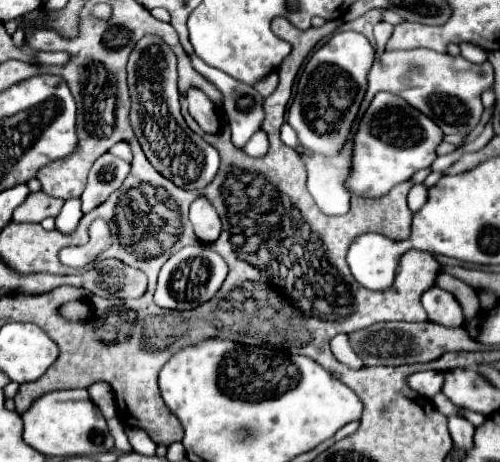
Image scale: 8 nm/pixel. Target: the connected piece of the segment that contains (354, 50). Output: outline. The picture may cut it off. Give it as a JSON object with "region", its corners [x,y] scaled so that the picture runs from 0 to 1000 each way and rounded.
{"region":[[[690,65],[666,74],[618,126],[598,165],[594,208],[574,247],[574,264],[598,290],[598,303],[614,325],[646,338],[670,338],[682,329],[726,221],[734,195],[734,156],[746,139],[746,121],[750,108],[726,74]]]}

